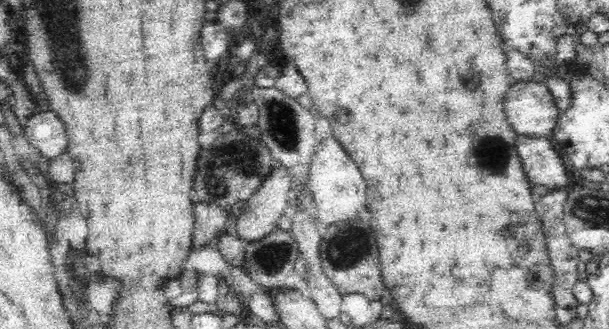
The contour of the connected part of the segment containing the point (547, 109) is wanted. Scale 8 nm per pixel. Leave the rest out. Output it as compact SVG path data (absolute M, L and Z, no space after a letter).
M532 80L513 82L504 109L516 133L545 138L552 135L561 113L546 81Z

